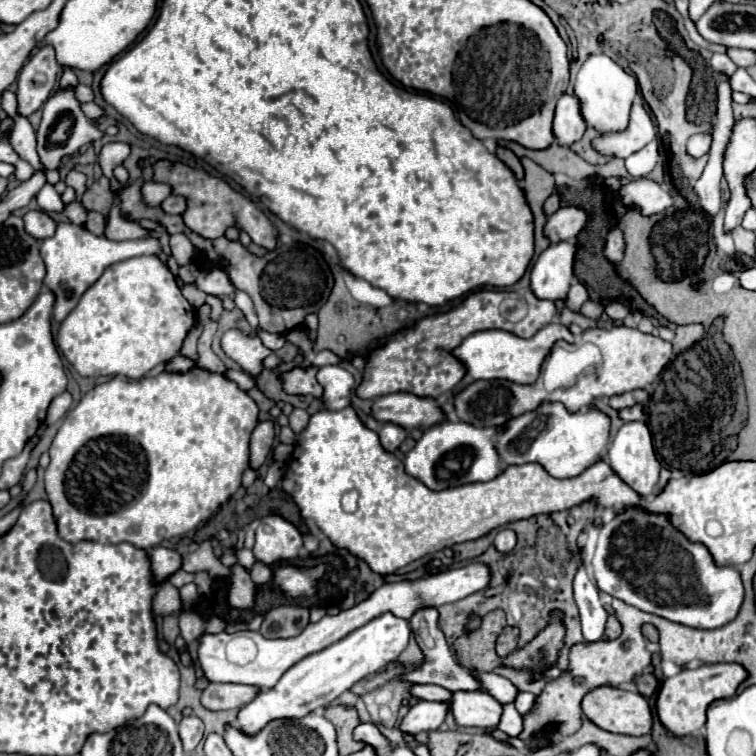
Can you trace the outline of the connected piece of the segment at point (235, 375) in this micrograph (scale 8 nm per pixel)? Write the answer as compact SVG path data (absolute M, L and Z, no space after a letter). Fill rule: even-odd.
M230 369L226 371L225 375L246 392L256 386L255 382L241 370Z

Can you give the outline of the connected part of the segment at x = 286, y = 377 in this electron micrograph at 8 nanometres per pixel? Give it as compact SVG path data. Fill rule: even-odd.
M294 367L290 371L278 373L278 379L282 383L282 389L288 395L312 395L316 399L322 399L324 387L316 379L318 367Z

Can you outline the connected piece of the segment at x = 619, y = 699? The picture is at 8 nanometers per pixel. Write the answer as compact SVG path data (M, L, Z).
M602 685L592 689L582 699L582 713L596 723L600 729L612 731L612 733L626 733L626 735L644 735L652 727L652 713L644 697L636 691L626 691L612 685Z

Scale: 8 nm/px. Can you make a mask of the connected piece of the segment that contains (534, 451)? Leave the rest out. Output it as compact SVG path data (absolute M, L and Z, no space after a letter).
M542 403L538 409L530 413L522 413L522 417L514 417L508 421L508 429L498 433L498 453L508 465L524 465L524 463L540 463L552 477L568 479L578 477L588 467L598 461L604 461L604 455L610 445L610 417L600 409L588 407L586 411L568 411L562 403Z

